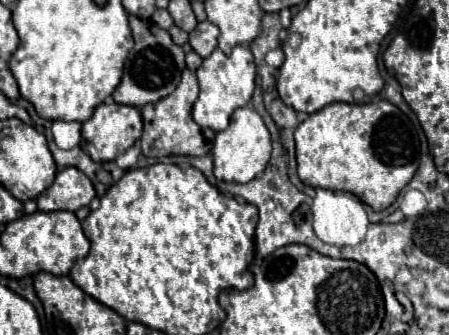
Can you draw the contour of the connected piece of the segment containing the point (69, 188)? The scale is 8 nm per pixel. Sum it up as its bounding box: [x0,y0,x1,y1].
[36,167,96,211]

